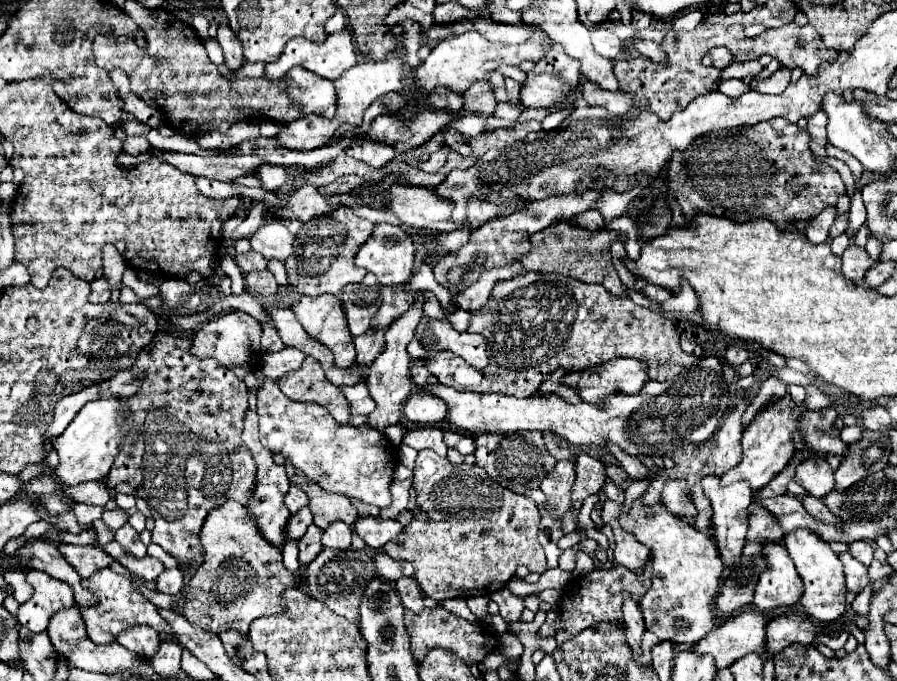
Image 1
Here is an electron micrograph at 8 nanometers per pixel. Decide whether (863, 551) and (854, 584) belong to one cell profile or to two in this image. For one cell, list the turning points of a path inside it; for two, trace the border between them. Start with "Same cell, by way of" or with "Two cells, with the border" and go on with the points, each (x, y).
Two cells, with the border (848, 552), (854, 558), (856, 558), (856, 560), (859, 560), (864, 566), (867, 567)

